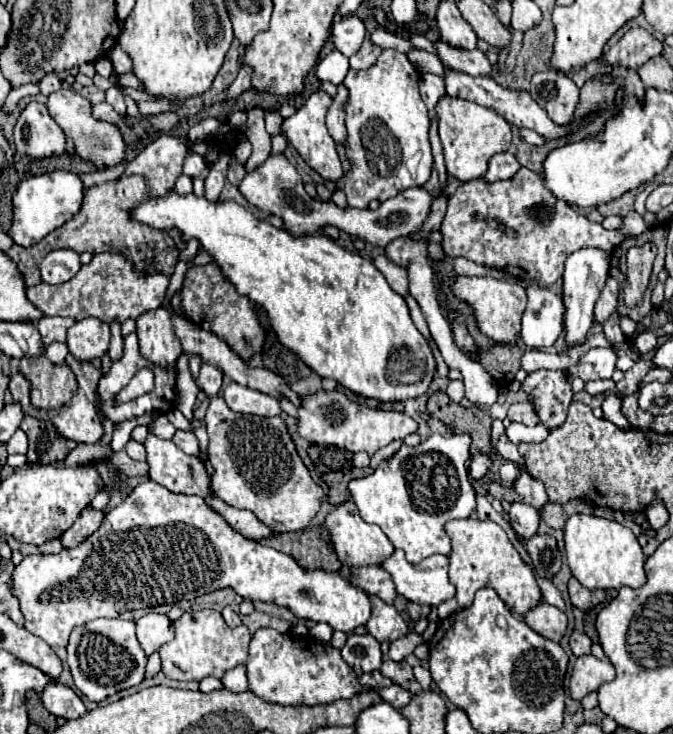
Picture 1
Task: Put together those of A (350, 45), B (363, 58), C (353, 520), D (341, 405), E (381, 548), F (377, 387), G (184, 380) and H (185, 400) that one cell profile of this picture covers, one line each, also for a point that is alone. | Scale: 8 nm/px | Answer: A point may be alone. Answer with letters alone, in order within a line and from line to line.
A
B
C E
D
F
G H

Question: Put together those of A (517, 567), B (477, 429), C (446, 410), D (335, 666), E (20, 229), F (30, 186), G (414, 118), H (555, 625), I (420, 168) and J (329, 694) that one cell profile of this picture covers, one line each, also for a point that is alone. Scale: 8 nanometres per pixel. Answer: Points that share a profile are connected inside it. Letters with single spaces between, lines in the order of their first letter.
A
B C
D J
E F
G I
H

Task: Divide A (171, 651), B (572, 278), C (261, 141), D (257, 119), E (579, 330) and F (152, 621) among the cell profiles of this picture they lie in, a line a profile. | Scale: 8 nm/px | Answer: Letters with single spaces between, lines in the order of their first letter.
A
B E
C D
F

